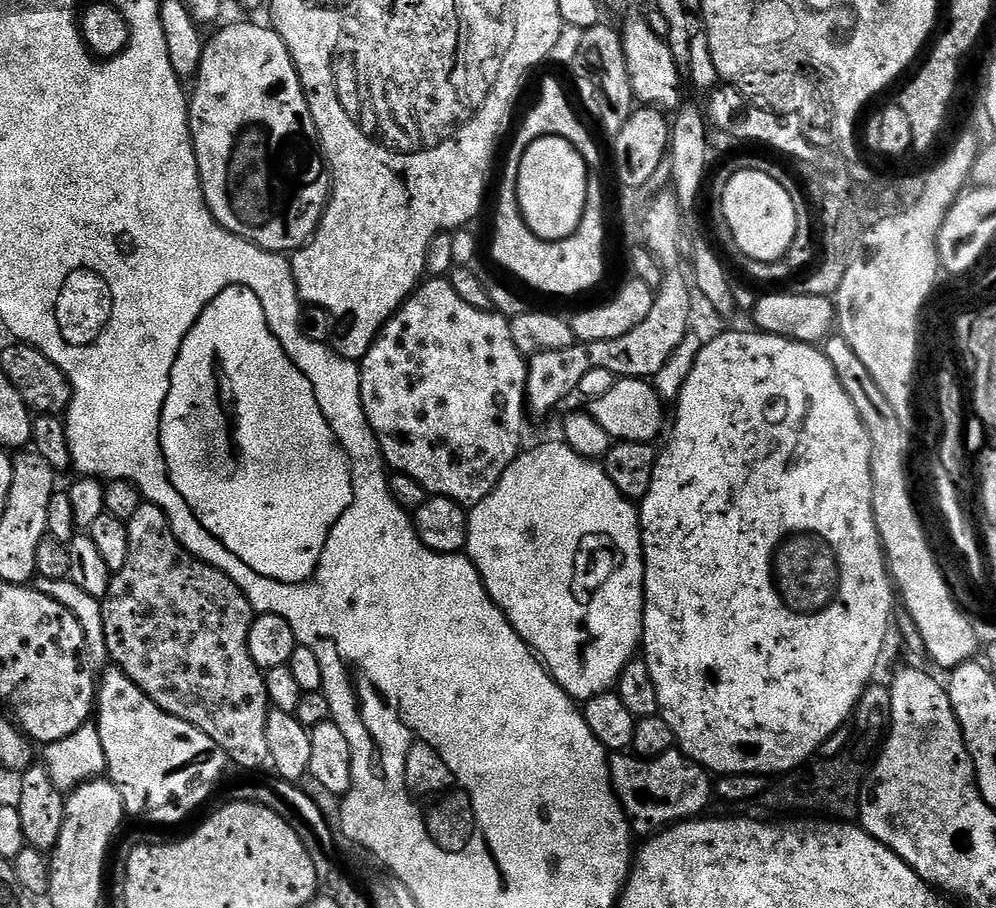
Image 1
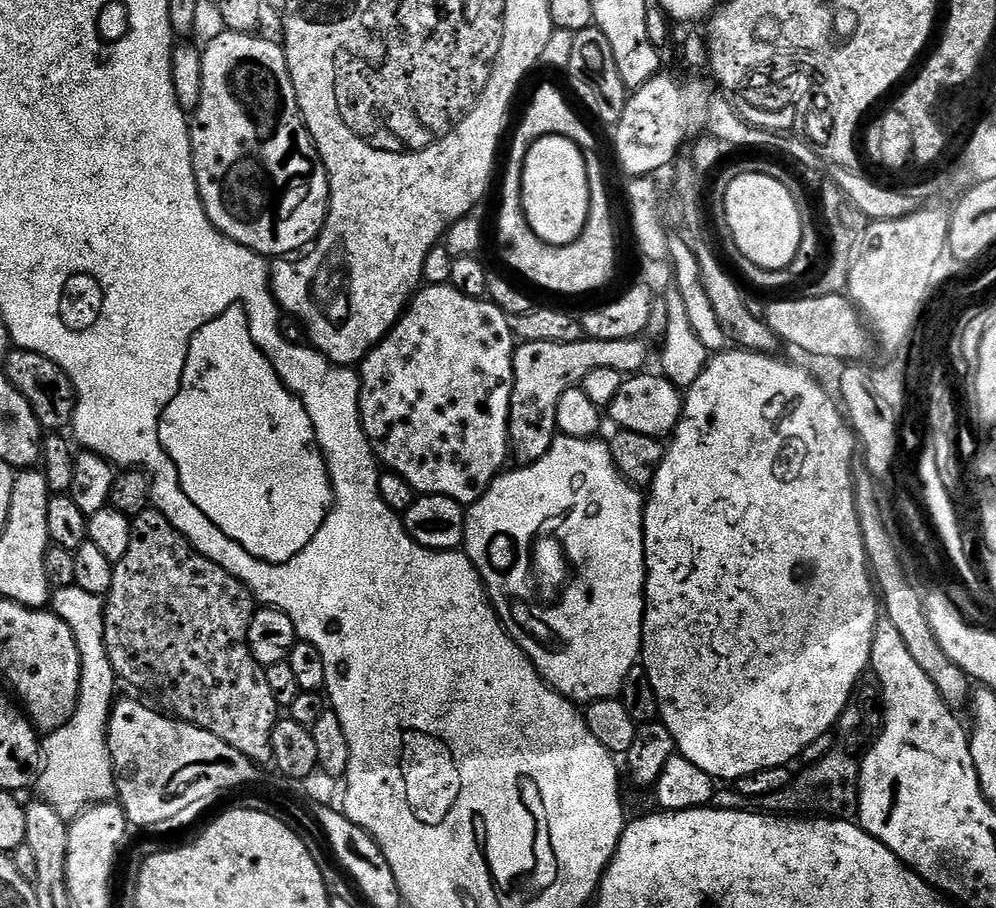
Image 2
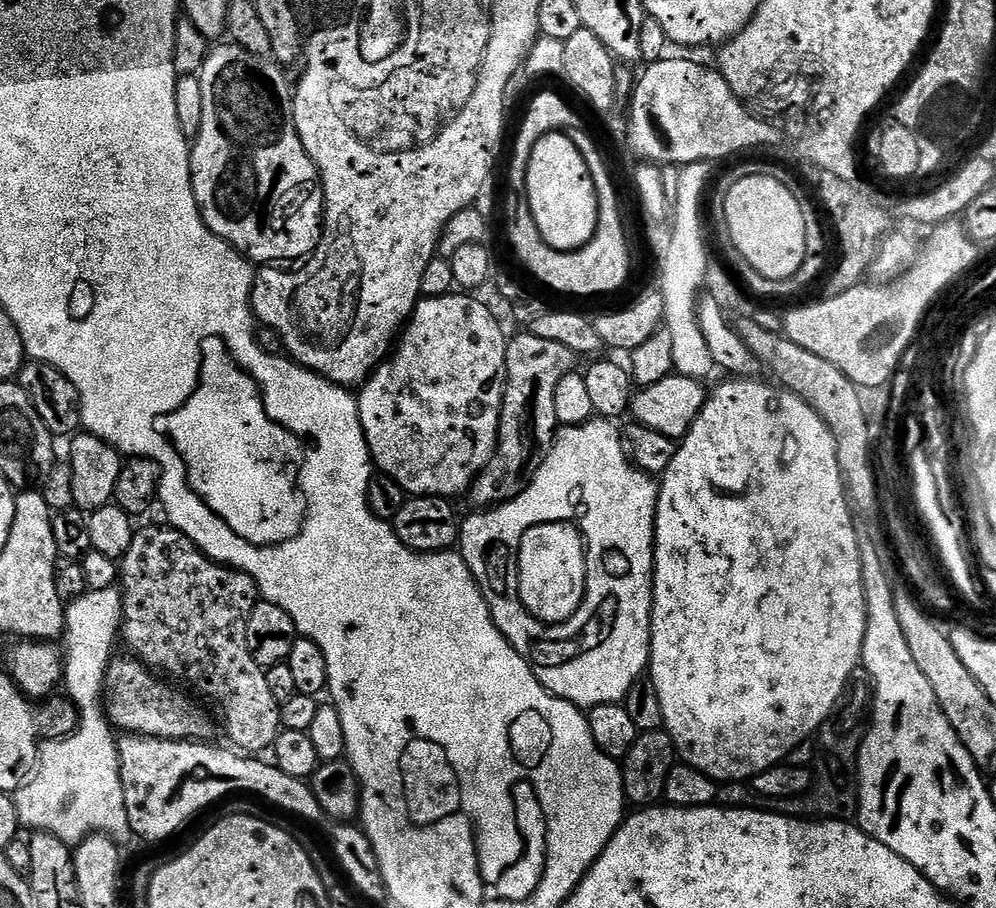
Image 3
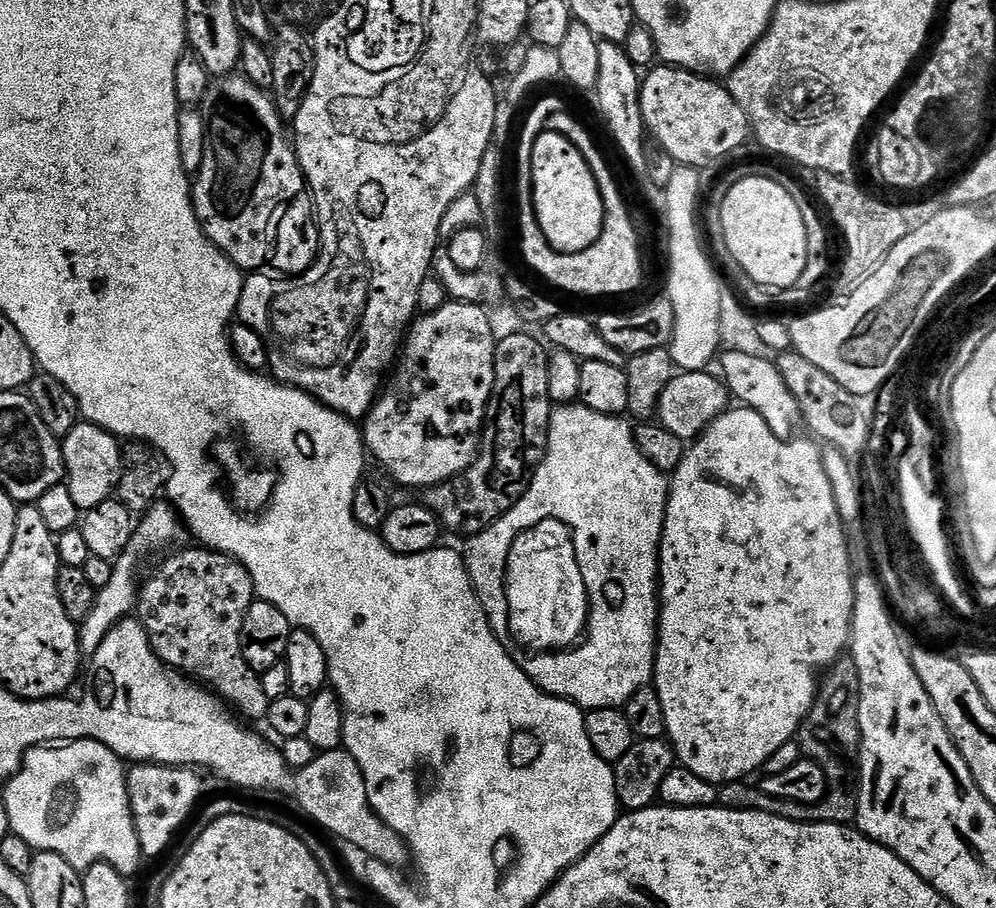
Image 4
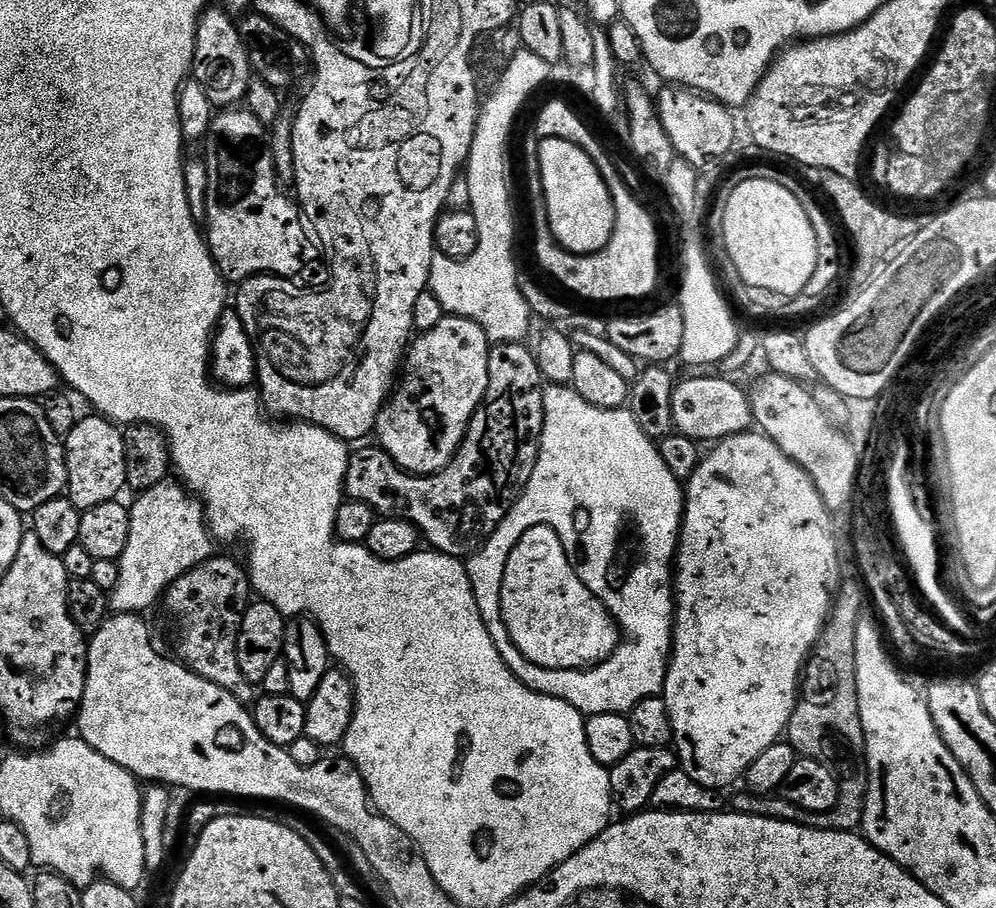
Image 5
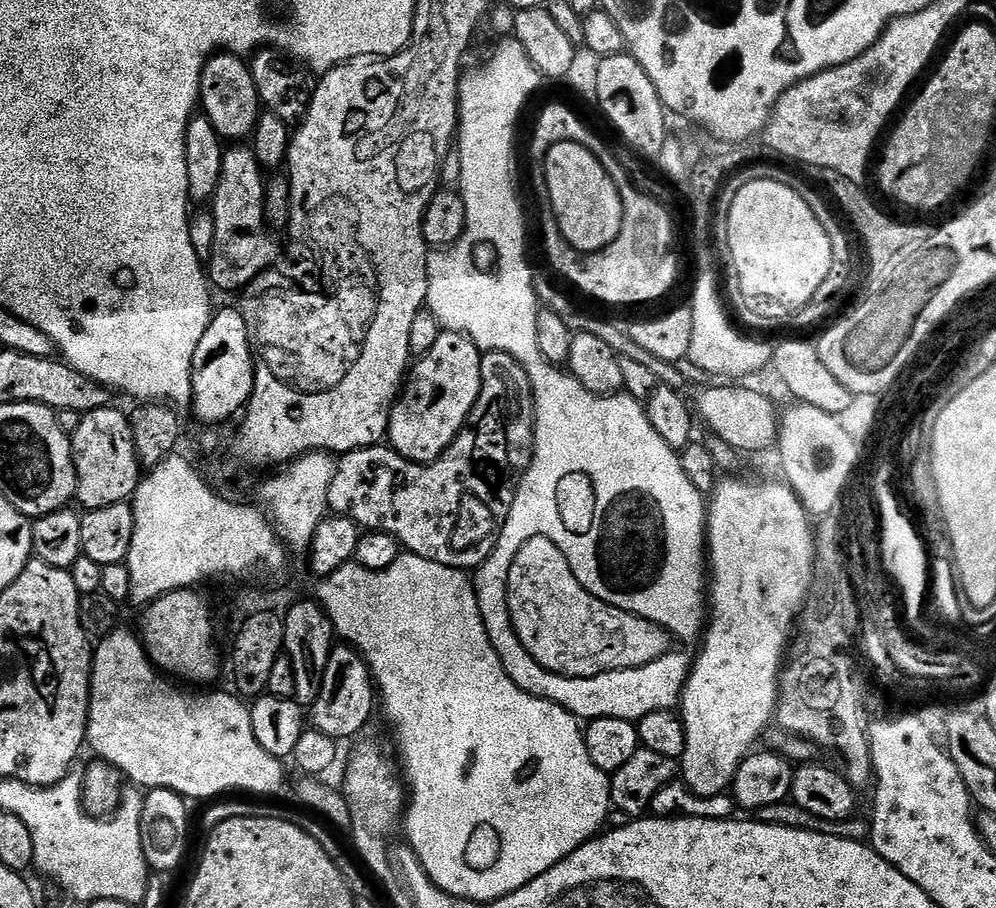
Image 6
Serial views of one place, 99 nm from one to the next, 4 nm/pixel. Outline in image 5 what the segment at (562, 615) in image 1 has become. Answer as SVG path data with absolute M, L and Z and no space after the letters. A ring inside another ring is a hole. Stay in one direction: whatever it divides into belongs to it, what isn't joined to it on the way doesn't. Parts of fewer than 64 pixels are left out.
M554 384L545 387L544 429L540 435L540 457L534 466L534 474L530 478L530 482L524 487L524 493L516 499L516 504L508 511L508 516L498 526L498 530L494 530L494 534L485 542L483 548L475 556L471 557L466 564L468 577L472 583L472 593L478 602L478 610L486 622L486 630L490 630L490 638L494 638L494 646L498 650L498 654L502 654L506 666L510 666L510 670L522 681L525 688L529 688L535 692L541 692L547 696L553 696L562 702L570 702L570 706L574 706L579 712L584 713L585 717L597 716L598 714L614 714L615 712L627 714L632 711L634 706L638 706L638 702L642 702L651 696L659 696L663 693L666 674L668 673L668 661L672 659L672 625L676 619L673 564L676 559L676 546L680 543L680 525L684 523L685 499L686 492L682 487L681 481L676 479L676 475L670 470L670 466L666 466L666 462L662 462L659 447L641 430L638 422L632 417L631 411L625 410L624 408L599 408L598 406L590 406L590 402L586 402L586 398L582 398L570 386L563 384ZM543 524L546 527L552 527L557 532L558 538L563 542L565 550L569 554L574 554L571 557L571 561L579 578L601 600L605 607L608 608L609 614L616 620L622 629L623 635L627 639L628 636L632 639L632 644L636 647L636 652L625 652L625 650L616 651L608 660L602 661L601 664L594 665L592 668L586 668L584 671L552 672L550 669L538 667L534 662L530 662L525 654L516 650L516 646L511 640L510 631L507 630L506 622L503 621L502 616L503 575L506 573L507 559L510 558L511 551L514 550L514 546L518 540L522 538L528 528L542 526Z

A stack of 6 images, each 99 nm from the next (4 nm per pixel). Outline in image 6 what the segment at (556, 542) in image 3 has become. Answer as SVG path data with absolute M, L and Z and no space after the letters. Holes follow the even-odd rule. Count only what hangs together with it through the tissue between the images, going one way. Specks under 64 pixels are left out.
M541 536L526 542L515 555L508 575L505 600L508 603L512 628L523 648L531 655L533 663L539 665L543 671L562 677L588 678L596 677L602 672L616 672L618 669L649 667L671 647L669 633L659 625L618 610L586 591L574 577L558 546Z

